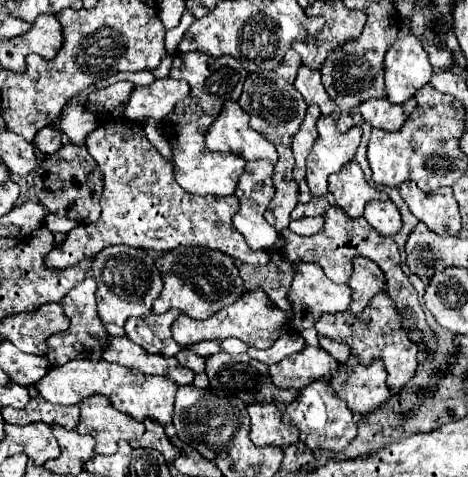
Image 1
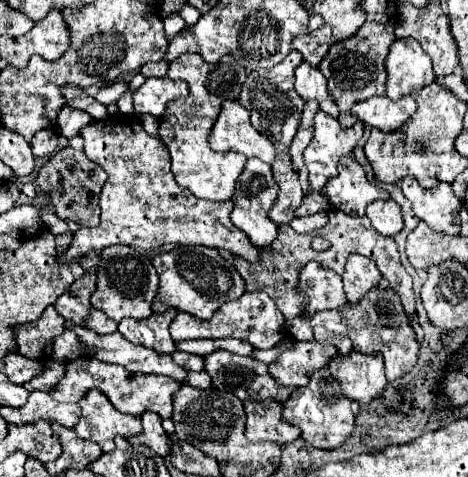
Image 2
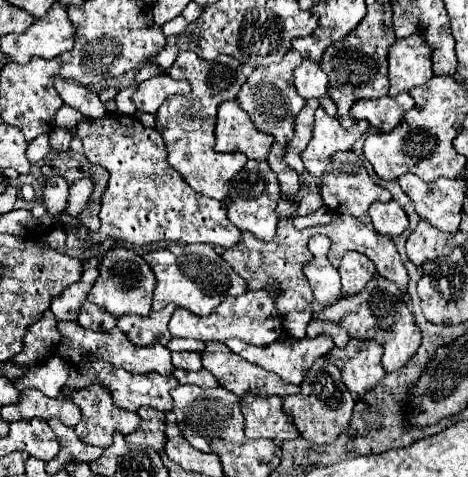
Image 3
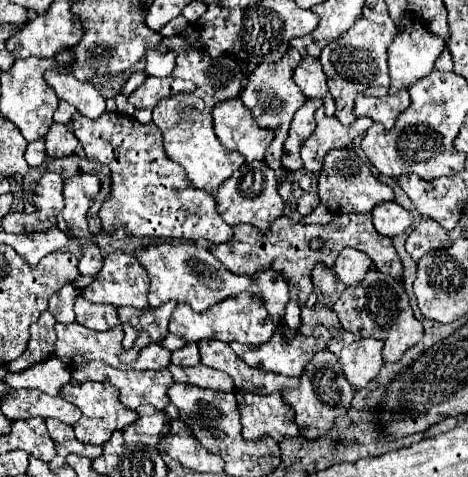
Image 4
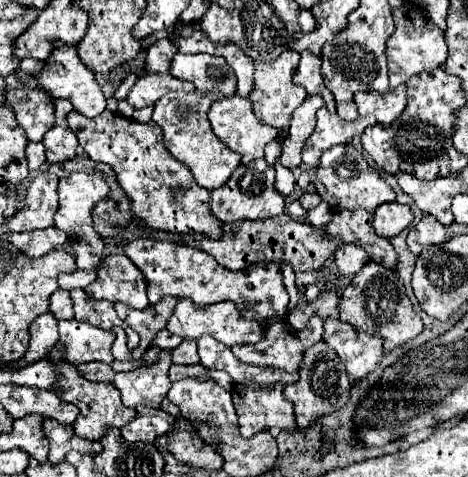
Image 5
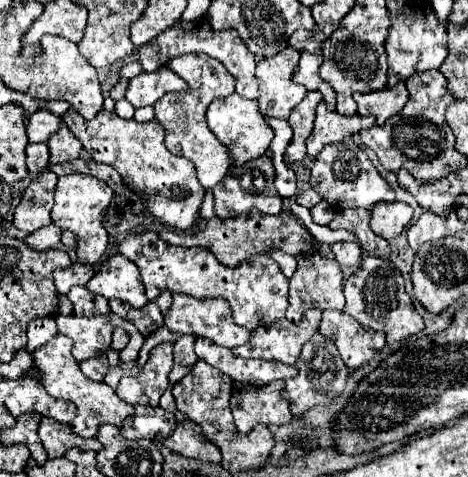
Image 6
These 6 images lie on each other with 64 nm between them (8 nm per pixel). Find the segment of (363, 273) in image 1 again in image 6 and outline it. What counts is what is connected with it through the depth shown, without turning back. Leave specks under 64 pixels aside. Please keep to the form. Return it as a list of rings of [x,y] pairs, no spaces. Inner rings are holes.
[[[334,242],[332,252],[342,266],[356,266],[362,258],[362,250],[356,242]]]

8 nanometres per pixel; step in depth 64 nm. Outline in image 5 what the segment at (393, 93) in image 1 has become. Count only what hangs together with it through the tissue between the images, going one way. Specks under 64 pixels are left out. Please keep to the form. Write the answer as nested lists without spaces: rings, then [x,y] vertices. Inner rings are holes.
[[[406,2],[408,6],[400,6],[392,10],[396,30],[386,42],[386,56],[388,56],[388,76],[390,76],[390,88],[394,90],[398,84],[404,84],[410,76],[416,76],[420,72],[432,72],[436,70],[448,56],[448,46],[444,42],[444,32],[430,22],[426,12],[420,6],[414,6],[414,2]]]

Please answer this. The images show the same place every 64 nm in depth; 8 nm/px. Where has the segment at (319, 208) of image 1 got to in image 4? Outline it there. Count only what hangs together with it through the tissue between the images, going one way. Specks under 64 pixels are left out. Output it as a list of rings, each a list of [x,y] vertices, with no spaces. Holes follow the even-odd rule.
[[[304,192],[304,194],[300,196],[300,200],[298,200],[298,212],[300,212],[302,216],[308,216],[318,204],[320,204],[320,198],[318,198],[316,192]]]

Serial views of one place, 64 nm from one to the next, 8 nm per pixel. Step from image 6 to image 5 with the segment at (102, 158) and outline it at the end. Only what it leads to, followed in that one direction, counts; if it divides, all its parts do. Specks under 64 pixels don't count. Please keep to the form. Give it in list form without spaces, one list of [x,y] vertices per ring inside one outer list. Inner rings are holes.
[[[76,110],[68,116],[68,126],[76,134],[86,154],[114,168],[120,186],[132,200],[132,210],[140,222],[154,230],[176,234],[220,236],[220,222],[210,212],[210,192],[200,188],[186,164],[176,160],[162,144],[162,128],[156,122],[140,124],[104,110],[96,118],[84,118]]]

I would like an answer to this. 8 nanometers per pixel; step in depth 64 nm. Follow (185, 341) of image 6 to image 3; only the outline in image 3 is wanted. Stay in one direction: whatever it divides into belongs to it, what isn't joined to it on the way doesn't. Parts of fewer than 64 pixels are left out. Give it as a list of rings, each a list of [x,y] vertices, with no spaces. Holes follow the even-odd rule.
[[[172,352],[172,364],[184,370],[200,370],[200,354],[198,352]]]

